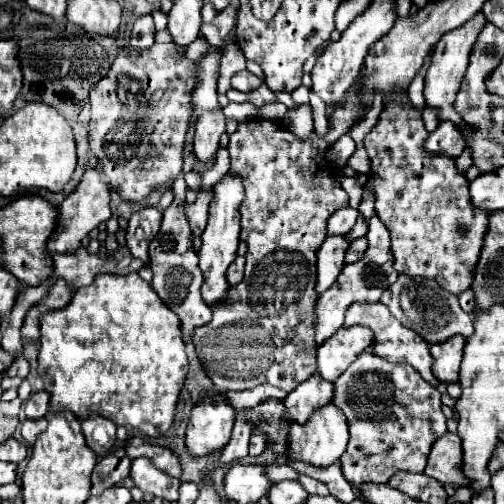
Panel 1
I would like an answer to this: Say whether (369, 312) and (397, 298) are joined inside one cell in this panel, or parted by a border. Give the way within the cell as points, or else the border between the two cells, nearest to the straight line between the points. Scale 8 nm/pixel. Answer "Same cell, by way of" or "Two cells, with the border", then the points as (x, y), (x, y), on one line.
Two cells, with the border (380, 302), (383, 302), (405, 327), (410, 327), (416, 334), (421, 335), (430, 346)

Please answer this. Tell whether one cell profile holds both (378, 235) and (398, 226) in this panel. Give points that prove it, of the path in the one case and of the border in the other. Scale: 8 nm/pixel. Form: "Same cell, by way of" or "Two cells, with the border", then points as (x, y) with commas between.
Two cells, with the border (375, 214), (377, 214), (380, 222), (389, 230), (392, 262), (394, 263), (395, 271), (400, 274)

